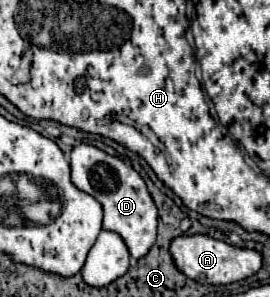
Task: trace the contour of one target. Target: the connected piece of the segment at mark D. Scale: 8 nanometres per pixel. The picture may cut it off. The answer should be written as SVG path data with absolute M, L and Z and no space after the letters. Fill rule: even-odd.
M79 144L71 152L71 180L73 184L101 202L105 218L103 228L115 230L129 246L131 258L139 260L153 246L157 236L157 206L145 186L145 180L129 164L117 156L109 156L91 144Z

